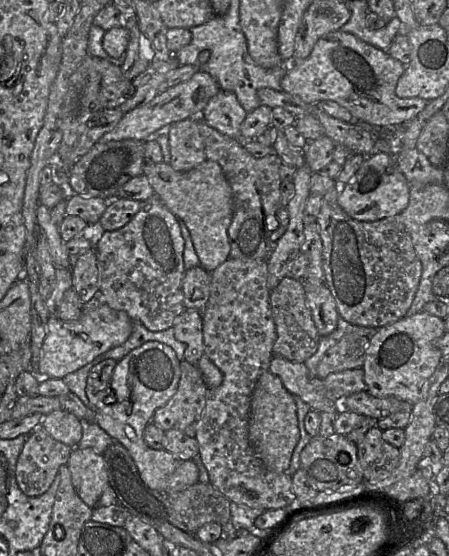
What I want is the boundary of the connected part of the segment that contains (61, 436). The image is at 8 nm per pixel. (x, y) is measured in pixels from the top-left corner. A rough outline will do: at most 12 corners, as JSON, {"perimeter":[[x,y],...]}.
{"perimeter":[[64,409],[45,415],[41,427],[74,448],[82,438],[80,419]]}

